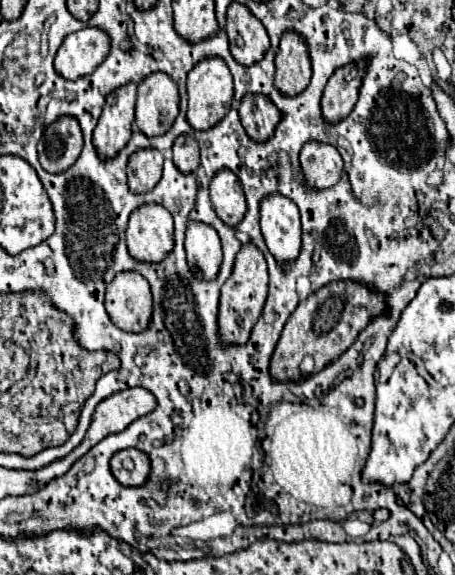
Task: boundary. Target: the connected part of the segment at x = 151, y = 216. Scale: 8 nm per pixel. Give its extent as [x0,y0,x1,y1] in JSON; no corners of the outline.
[126,204,174,262]

